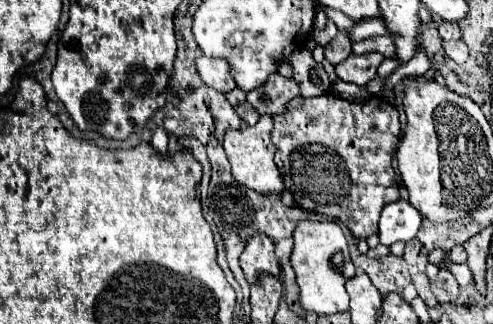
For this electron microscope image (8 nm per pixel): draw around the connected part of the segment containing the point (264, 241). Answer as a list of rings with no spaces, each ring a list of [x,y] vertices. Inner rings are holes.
[[[260,232],[250,236],[246,242],[246,248],[240,256],[240,266],[242,266],[248,282],[254,282],[256,274],[260,274],[260,272],[278,276],[280,266],[278,266],[276,254],[274,254],[274,242],[266,234],[260,234]]]

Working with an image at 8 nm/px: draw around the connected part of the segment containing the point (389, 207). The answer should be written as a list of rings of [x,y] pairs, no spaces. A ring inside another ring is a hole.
[[[396,200],[386,204],[380,216],[380,244],[390,246],[398,240],[408,242],[416,238],[420,222],[422,214],[408,200]]]

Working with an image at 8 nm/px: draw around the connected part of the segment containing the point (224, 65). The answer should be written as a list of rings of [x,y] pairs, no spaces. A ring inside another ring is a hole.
[[[200,54],[196,58],[196,66],[198,66],[198,72],[200,72],[202,80],[208,86],[214,86],[218,92],[228,94],[236,86],[234,78],[230,74],[230,64],[226,60],[222,60],[222,58],[208,58],[208,56]]]

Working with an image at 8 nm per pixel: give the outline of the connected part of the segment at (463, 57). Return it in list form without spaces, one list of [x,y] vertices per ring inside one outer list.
[[[442,40],[442,48],[446,56],[450,56],[458,64],[464,64],[468,60],[468,48],[462,40]]]

